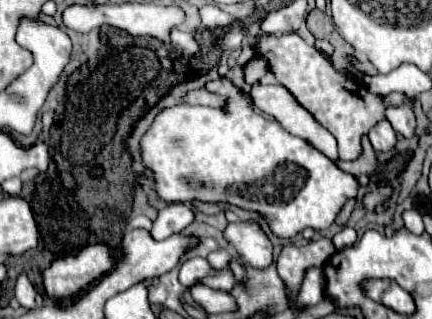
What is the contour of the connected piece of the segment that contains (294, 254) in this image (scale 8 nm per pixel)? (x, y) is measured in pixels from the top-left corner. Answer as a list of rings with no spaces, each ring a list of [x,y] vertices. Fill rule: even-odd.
[[[322,238],[322,240],[312,240],[306,246],[294,246],[288,244],[282,248],[276,264],[278,264],[278,274],[286,282],[290,300],[296,298],[304,272],[310,266],[324,266],[324,262],[336,252],[332,240]]]

